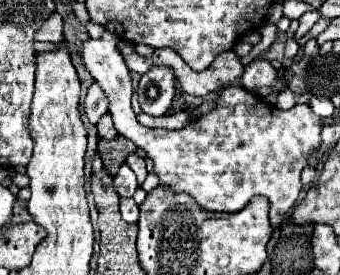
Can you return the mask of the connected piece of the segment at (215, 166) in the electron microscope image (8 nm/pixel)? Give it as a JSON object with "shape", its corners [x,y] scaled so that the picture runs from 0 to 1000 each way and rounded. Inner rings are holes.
{"shape":[[[306,113],[294,142],[253,142],[241,164],[241,229],[253,236],[271,287],[300,316],[306,345],[318,353],[318,411],[335,433],[341,476],[394,513],[412,542],[435,556],[435,571],[453,593],[453,629],[465,636],[471,673],[494,680],[506,702],[547,702],[600,767],[624,775],[694,775],[718,760],[741,716],[776,709],[794,731],[794,811],[800,825],[829,818],[847,767],[876,731],[876,709],[888,695],[882,629],[906,600],[906,571],[941,542],[947,527],[947,447],[941,425],[918,411],[912,382],[865,382],[853,404],[824,404],[812,382],[782,375],[765,345],[718,324],[718,316],[665,316],[647,353],[635,360],[635,382],[618,411],[559,433],[559,447],[524,476],[500,469],[435,469],[400,440],[400,411],[382,389],[388,353],[388,302],[382,302],[382,251],[365,229],[365,207],[341,185],[341,156],[353,138],[335,120]]]}

